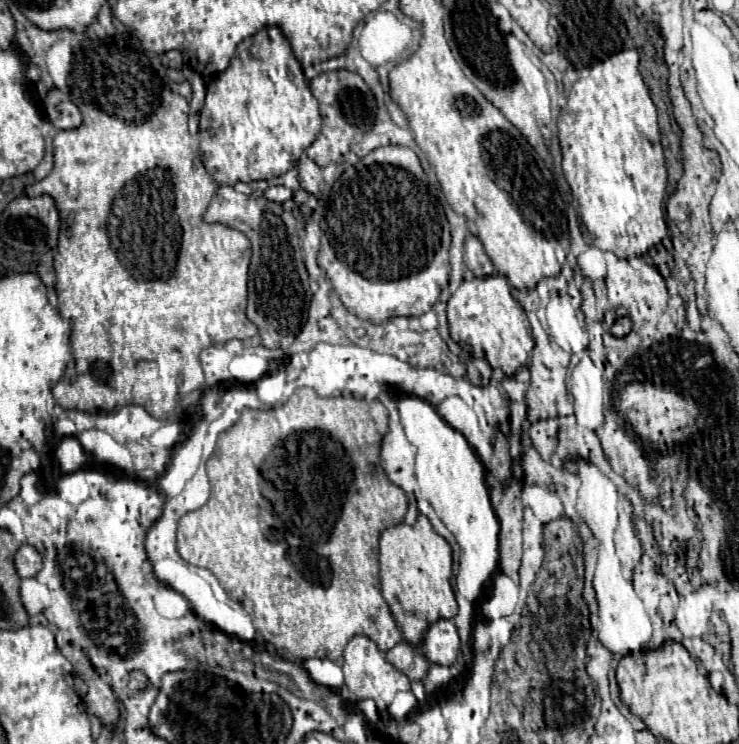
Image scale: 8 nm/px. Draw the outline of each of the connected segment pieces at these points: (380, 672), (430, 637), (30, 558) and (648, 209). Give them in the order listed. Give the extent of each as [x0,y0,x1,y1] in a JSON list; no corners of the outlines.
[[343,635,409,710],[419,619,459,665],[15,545,43,579],[559,49,667,259]]

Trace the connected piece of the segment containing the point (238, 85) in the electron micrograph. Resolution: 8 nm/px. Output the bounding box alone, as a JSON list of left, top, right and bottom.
[197,27,319,185]

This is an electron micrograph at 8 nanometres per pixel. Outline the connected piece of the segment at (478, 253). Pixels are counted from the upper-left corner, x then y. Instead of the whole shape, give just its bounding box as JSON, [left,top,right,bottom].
[465,235,495,277]

